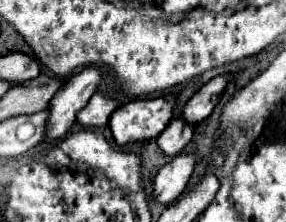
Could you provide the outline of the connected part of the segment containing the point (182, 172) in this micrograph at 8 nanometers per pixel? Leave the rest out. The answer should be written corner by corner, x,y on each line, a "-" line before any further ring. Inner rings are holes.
180,153
172,157
154,179
154,197
160,203
174,203
188,185
188,179
196,167
196,153

